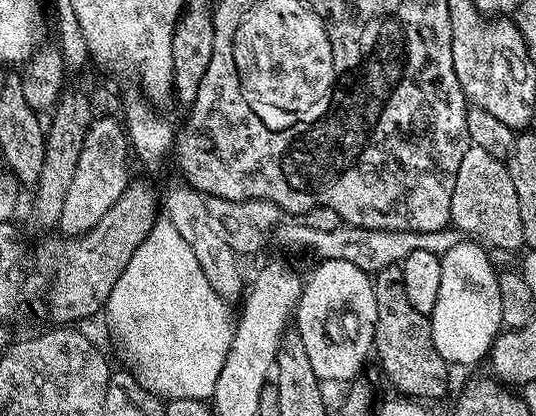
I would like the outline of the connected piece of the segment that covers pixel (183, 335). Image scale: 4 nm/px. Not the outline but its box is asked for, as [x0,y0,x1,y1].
[106,220,234,400]

